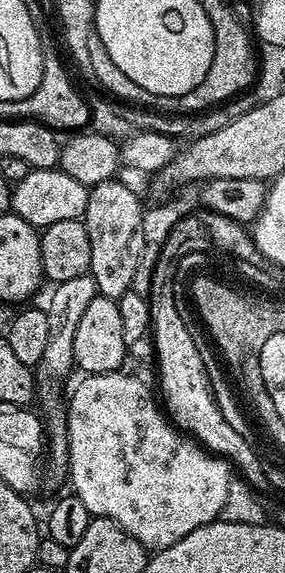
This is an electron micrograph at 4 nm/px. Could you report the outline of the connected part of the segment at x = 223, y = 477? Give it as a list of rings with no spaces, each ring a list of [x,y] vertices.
[[[115,370],[109,374],[90,374],[81,377],[82,380],[77,384],[72,399],[66,402],[66,417],[68,420],[68,464],[66,473],[72,477],[71,489],[78,496],[78,500],[82,500],[82,504],[86,504],[86,508],[92,513],[93,518],[114,520],[114,524],[118,524],[123,530],[130,532],[130,536],[134,536],[134,540],[142,543],[144,549],[149,552],[165,550],[170,548],[170,544],[178,544],[178,540],[182,540],[182,536],[190,536],[190,532],[194,532],[194,528],[202,528],[206,524],[219,519],[222,508],[226,504],[228,485],[234,481],[234,470],[225,459],[205,450],[196,439],[188,437],[187,434],[177,430],[172,425],[167,413],[162,409],[161,403],[155,397],[152,399],[148,395],[149,383],[145,379],[137,378],[135,373],[132,372],[124,373]]]

